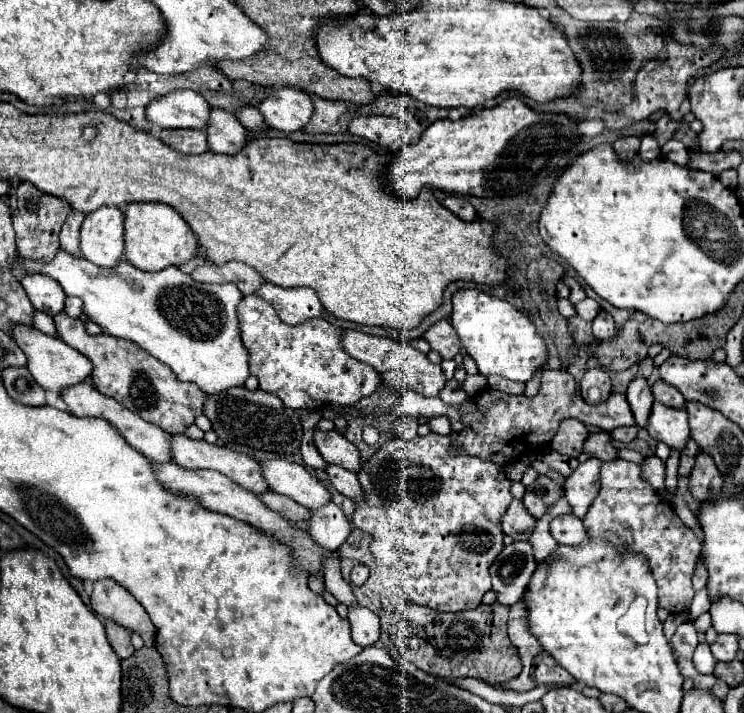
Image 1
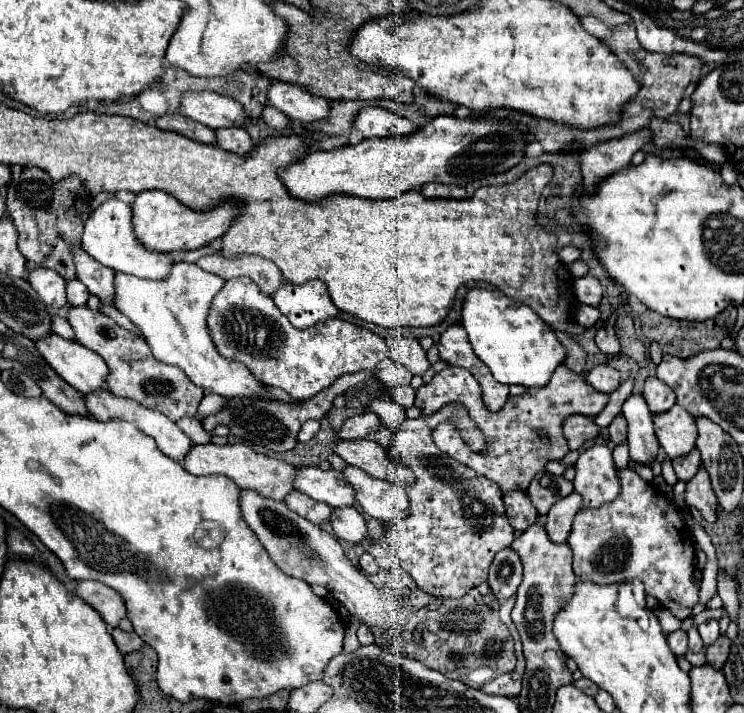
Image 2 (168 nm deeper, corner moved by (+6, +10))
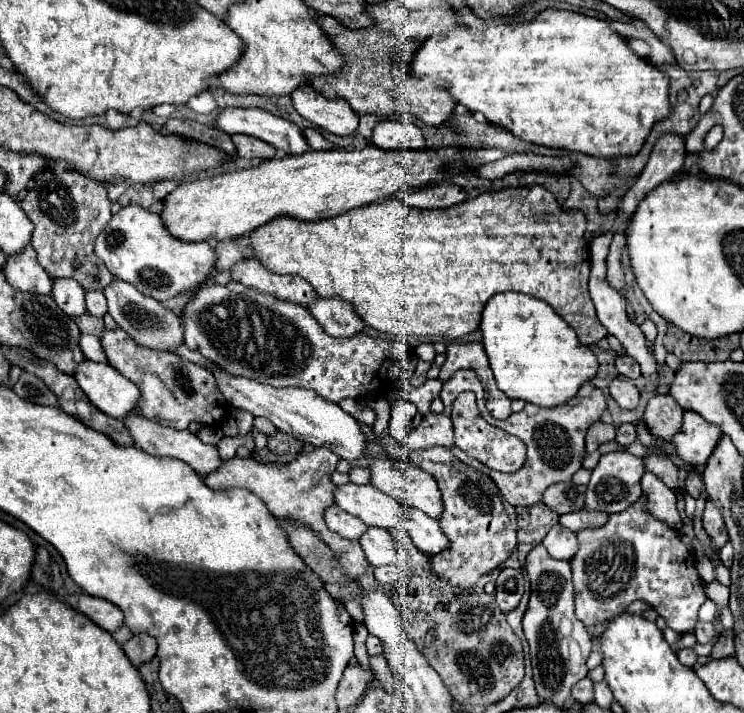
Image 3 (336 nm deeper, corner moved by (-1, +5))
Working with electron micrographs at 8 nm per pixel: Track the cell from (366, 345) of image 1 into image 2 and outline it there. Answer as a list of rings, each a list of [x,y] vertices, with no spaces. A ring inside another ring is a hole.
[[[393,338],[391,358],[403,364],[411,374],[423,374],[429,368],[427,354],[415,338]]]

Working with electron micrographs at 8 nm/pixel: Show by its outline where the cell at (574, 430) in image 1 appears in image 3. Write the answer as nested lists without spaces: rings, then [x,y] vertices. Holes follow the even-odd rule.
[[[594,423],[590,429],[588,429],[588,435],[586,435],[586,451],[588,453],[594,453],[602,443],[610,441],[616,437],[616,427],[610,425],[610,423]]]

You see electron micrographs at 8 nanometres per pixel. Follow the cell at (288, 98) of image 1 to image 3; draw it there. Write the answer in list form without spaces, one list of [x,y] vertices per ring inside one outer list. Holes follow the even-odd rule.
[[[314,89],[292,93],[292,103],[304,119],[332,135],[346,137],[358,129],[358,115],[352,113],[344,101],[328,101]]]

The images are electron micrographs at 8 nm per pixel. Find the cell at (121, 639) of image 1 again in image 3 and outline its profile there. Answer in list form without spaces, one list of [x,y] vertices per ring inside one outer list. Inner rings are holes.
[[[136,635],[122,645],[122,651],[138,667],[156,655],[156,639],[148,635]]]

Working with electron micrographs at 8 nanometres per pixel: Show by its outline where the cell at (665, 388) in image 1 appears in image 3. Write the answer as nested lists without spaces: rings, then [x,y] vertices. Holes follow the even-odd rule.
[[[654,395],[644,411],[644,425],[648,431],[662,439],[670,441],[682,427],[684,409],[670,395]]]

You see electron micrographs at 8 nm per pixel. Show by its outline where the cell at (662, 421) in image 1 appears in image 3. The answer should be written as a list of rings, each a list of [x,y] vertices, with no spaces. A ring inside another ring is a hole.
[[[694,411],[684,413],[684,425],[680,433],[672,439],[676,445],[676,455],[690,463],[706,463],[712,451],[716,449],[718,441],[722,437],[722,429],[710,421],[706,421],[702,415],[696,415]]]

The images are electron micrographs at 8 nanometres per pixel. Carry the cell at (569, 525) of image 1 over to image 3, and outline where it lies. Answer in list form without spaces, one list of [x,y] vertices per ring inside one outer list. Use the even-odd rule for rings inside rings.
[[[554,525],[554,527],[548,531],[548,535],[544,537],[542,545],[544,545],[546,551],[550,553],[550,557],[570,561],[570,559],[576,555],[578,539],[576,539],[576,533],[572,533],[570,529],[566,529],[566,527],[562,527],[562,525]]]

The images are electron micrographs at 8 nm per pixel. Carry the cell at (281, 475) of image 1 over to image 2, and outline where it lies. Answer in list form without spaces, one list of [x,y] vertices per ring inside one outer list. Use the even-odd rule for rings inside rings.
[[[295,466],[293,486],[311,496],[313,500],[325,502],[329,506],[353,506],[355,496],[353,488],[345,482],[341,472],[329,470],[323,472],[321,468],[313,466]]]

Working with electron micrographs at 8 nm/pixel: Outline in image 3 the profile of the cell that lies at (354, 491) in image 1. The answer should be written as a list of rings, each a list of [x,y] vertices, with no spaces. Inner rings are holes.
[[[410,509],[410,511],[412,511],[412,519],[408,519],[402,531],[406,531],[412,537],[414,545],[430,557],[446,551],[450,547],[450,541],[440,529],[438,521],[428,519],[428,515],[424,515],[422,511],[416,511],[416,509]]]

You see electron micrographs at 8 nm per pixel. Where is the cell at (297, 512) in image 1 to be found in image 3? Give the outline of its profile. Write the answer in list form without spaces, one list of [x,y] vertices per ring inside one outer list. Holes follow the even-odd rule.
[[[332,505],[332,507],[324,513],[324,519],[326,519],[326,525],[328,525],[332,531],[336,531],[336,533],[340,533],[342,537],[348,537],[348,539],[360,539],[360,537],[366,533],[366,529],[368,529],[360,519],[356,519],[356,517],[350,515],[350,513],[346,513],[346,511],[340,509],[338,505]]]

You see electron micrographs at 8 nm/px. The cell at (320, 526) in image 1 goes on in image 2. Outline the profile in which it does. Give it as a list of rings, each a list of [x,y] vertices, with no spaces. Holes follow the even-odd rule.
[[[333,508],[333,514],[329,518],[333,534],[341,540],[361,544],[365,538],[365,520],[355,508]]]

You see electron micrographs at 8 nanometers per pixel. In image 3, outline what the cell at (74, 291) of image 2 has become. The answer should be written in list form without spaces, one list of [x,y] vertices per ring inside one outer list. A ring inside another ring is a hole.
[[[86,291],[86,307],[88,307],[90,315],[102,319],[108,311],[108,303],[106,303],[104,293],[102,291]]]

